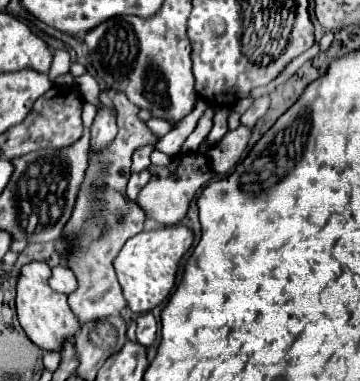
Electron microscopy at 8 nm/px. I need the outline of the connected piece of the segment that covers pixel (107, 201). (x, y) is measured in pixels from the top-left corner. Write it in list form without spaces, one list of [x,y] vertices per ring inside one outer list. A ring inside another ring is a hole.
[[[114,94],[112,98],[114,106],[118,108],[118,134],[102,154],[90,154],[88,150],[88,168],[86,168],[86,180],[82,182],[82,190],[78,190],[78,202],[74,204],[70,222],[66,222],[62,230],[62,238],[70,242],[70,250],[64,258],[64,264],[74,272],[78,280],[78,288],[68,296],[68,304],[72,312],[78,316],[80,326],[90,320],[100,320],[106,316],[112,316],[114,312],[120,312],[126,306],[126,300],[122,298],[122,290],[112,266],[114,256],[124,246],[124,242],[142,232],[144,226],[144,212],[138,208],[136,202],[126,198],[126,182],[130,178],[130,164],[132,154],[140,146],[156,146],[160,140],[150,128],[138,118],[140,108],[130,104],[126,94]],[[78,228],[90,228],[90,262],[86,258],[78,256]]]

